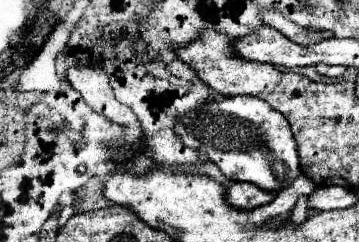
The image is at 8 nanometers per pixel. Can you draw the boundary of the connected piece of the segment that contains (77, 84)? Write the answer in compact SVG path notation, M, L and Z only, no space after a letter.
M70 66L66 70L66 80L70 82L70 86L74 90L80 92L80 96L84 98L84 102L98 114L102 114L104 118L108 118L110 122L122 126L126 130L126 148L136 150L140 146L140 122L136 118L136 114L120 104L114 98L112 86L108 82L108 74L98 68L98 66Z

